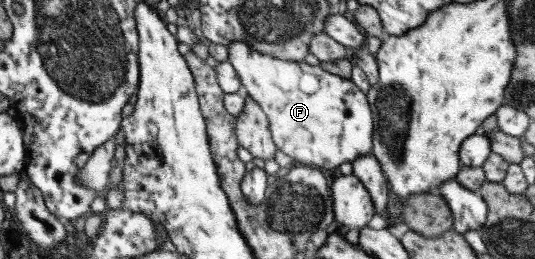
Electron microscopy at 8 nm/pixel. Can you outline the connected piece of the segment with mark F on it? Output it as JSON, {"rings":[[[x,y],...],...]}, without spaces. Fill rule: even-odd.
{"rings":[[[232,41],[226,46],[227,61],[231,64],[235,73],[238,75],[239,84],[242,87],[242,92],[248,95],[258,106],[264,111],[266,115],[271,139],[277,151],[286,154],[287,157],[292,159],[295,164],[317,168],[323,172],[329,172],[337,168],[342,163],[352,163],[354,159],[359,156],[371,153],[371,140],[372,140],[372,113],[370,105],[368,104],[365,92],[362,92],[350,79],[339,77],[338,75],[326,72],[320,65],[310,65],[305,61],[287,61],[279,58],[271,57],[267,54],[259,53],[257,50],[251,49],[250,46],[245,45],[242,41]]]}

